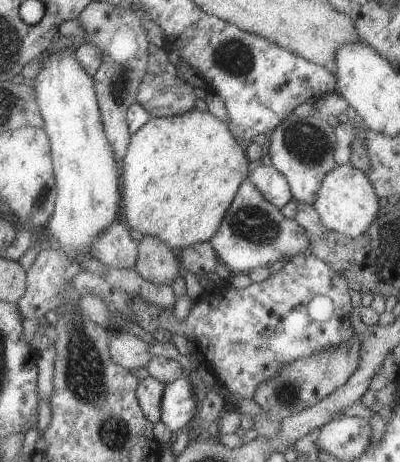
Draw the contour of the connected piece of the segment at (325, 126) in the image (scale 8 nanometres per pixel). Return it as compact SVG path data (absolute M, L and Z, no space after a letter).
M291 113L273 129L268 139L271 141L269 156L272 167L287 179L294 200L313 204L325 175L338 165L334 159L337 146L334 128L318 113L306 120Z

